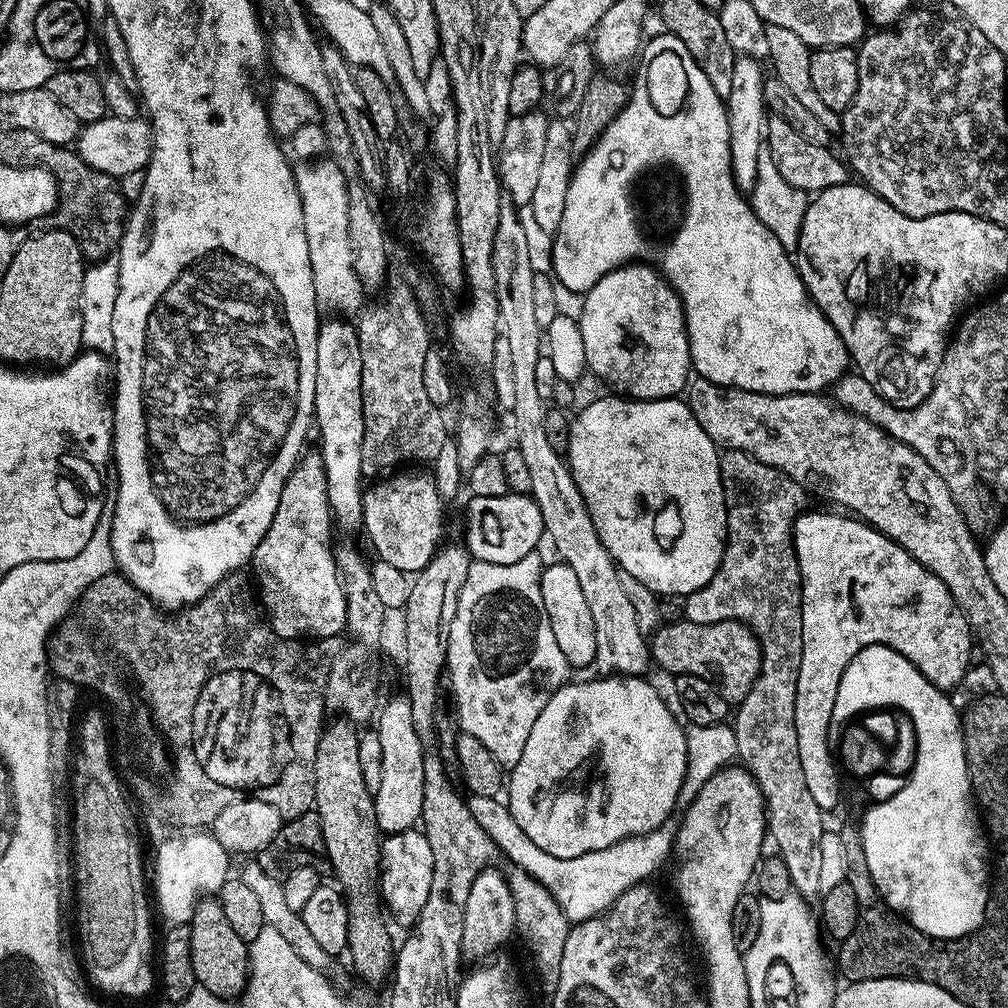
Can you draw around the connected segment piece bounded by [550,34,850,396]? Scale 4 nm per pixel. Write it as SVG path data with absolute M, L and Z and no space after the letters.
M663 34L664 36L656 36L652 41L649 39L642 48L642 60L644 56L644 65L640 68L640 73L636 76L636 85L633 83L630 88L628 105L616 115L609 124L604 127L600 137L597 138L595 144L589 152L583 153L579 157L578 163L575 165L572 173L572 181L570 182L570 190L566 190L566 210L562 210L562 222L558 226L558 230L551 237L552 240L552 269L551 275L559 280L570 280L570 272L600 272L602 275L610 274L616 268L622 268L625 264L635 264L643 262L652 265L657 272L661 273L668 285L680 295L680 301L684 307L684 325L688 328L688 345L690 346L690 354L692 355L692 368L695 375L702 380L709 380L715 384L721 384L723 388L741 388L747 392L765 392L768 396L789 396L791 392L814 392L817 394L823 393L825 390L831 389L836 381L841 376L845 375L850 368L850 357L846 346L842 342L842 338L838 334L838 330L834 330L834 326L822 314L822 310L815 302L812 301L808 294L808 287L802 282L800 271L796 268L793 257L790 255L789 249L782 246L782 242L778 242L778 238L774 238L774 234L770 229L763 224L758 217L756 211L752 208L751 203L746 199L745 193L736 187L736 180L732 176L732 163L730 162L730 126L728 125L728 110L722 96L715 92L710 81L706 78L706 74L698 66L698 62L691 57L689 50L677 38L671 34Z

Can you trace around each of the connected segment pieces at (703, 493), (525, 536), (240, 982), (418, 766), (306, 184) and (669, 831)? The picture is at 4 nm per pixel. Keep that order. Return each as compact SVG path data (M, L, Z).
M619 395L604 396L593 404L588 404L576 416L572 429L568 432L568 452L566 451L566 463L572 469L572 477L586 502L586 510L594 522L594 530L598 530L598 538L602 546L612 559L616 567L626 574L634 574L642 586L646 586L655 592L657 597L680 596L679 598L691 597L694 590L704 588L710 578L718 570L722 562L725 544L728 540L728 507L724 501L724 491L720 481L720 452L718 446L698 426L698 418L689 410L687 403L680 398L669 398L666 400L634 400L621 398Z
M509 494L498 498L472 496L468 504L468 521L464 524L463 543L473 560L491 564L513 564L537 551L546 533L542 510L531 495Z
M201 898L196 903L190 930L190 962L194 962L197 985L215 996L236 998L248 987L250 965L248 963L249 945L238 936L230 926L219 899Z
M392 700L383 708L384 705L378 712L380 725L376 724L374 728L382 742L382 786L374 799L380 831L391 834L413 827L420 820L424 797L424 747L414 728L411 700Z
M332 158L297 163L294 171L302 202L304 233L310 250L310 266L317 305L323 311L325 308L328 314L359 313L366 304L366 289L354 270L353 249L350 246L348 180L339 163Z
M673 814L654 830L614 842L606 850L594 850L578 858L554 858L554 854L539 853L534 875L551 890L552 896L562 906L572 924L594 918L599 912L605 912L625 890L636 884L653 879L652 875L673 855L676 847L676 835L680 829L680 816Z

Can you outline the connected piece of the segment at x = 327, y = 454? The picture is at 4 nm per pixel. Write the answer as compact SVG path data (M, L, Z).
M328 318L321 323L316 336L316 373L314 374L314 428L320 431L318 451L326 466L326 494L332 507L335 523L344 528L361 527L364 518L366 480L362 470L362 438L364 415L362 414L362 350L358 346L355 323L348 318Z

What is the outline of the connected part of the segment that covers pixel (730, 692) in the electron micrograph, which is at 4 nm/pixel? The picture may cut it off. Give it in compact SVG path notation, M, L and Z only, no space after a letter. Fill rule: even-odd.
M679 618L673 624L661 623L650 636L650 656L660 668L678 676L706 676L722 685L729 701L746 698L756 675L760 673L760 640L751 628L739 620L723 620L713 624L695 624L687 618Z

